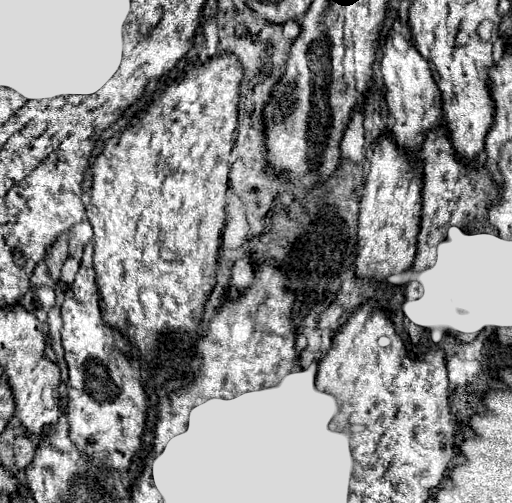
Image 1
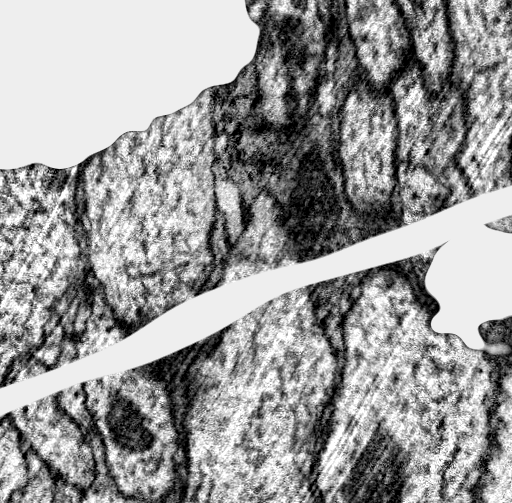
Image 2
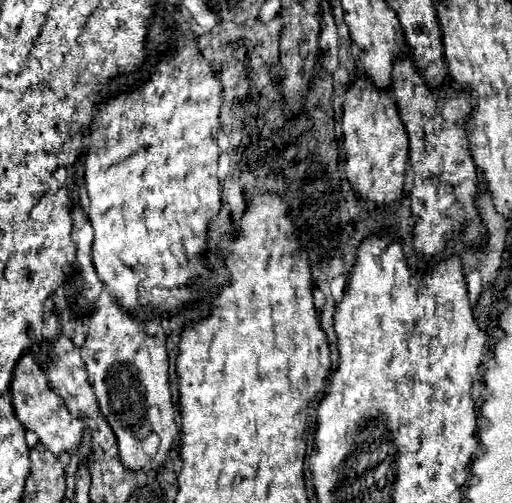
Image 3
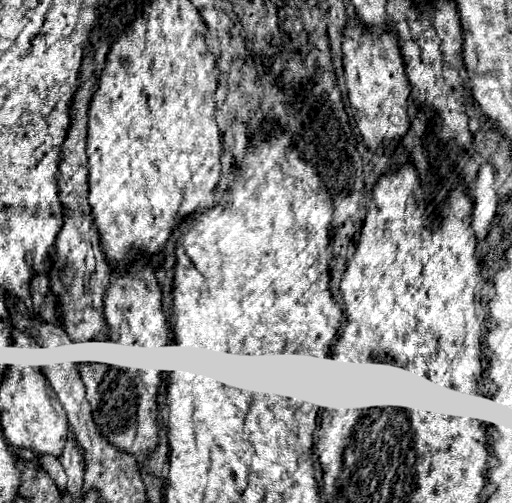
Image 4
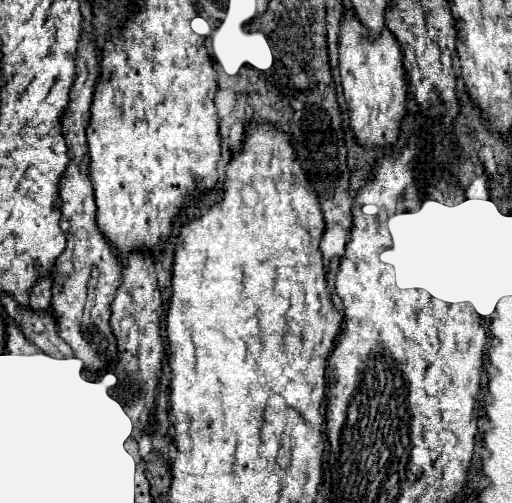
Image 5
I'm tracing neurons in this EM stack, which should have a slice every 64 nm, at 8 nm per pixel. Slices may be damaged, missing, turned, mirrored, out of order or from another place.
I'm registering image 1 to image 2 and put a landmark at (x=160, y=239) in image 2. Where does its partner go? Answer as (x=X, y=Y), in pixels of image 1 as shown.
(x=162, y=223)

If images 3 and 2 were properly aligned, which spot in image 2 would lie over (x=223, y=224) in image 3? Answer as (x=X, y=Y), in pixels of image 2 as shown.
(x=217, y=214)

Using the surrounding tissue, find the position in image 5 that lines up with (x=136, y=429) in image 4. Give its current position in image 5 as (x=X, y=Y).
(x=141, y=421)

